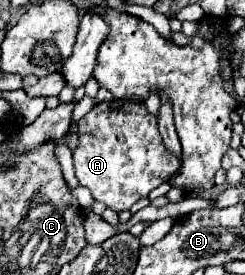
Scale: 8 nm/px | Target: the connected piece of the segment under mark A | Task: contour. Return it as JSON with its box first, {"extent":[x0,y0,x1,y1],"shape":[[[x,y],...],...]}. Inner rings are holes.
{"extent":[73,100,181,212],"shape":[[[111,100],[95,104],[77,124],[79,144],[73,150],[75,178],[91,190],[91,196],[115,212],[129,210],[139,198],[149,196],[153,188],[169,182],[181,166],[179,158],[165,152],[157,118],[147,112],[143,102]]]}

